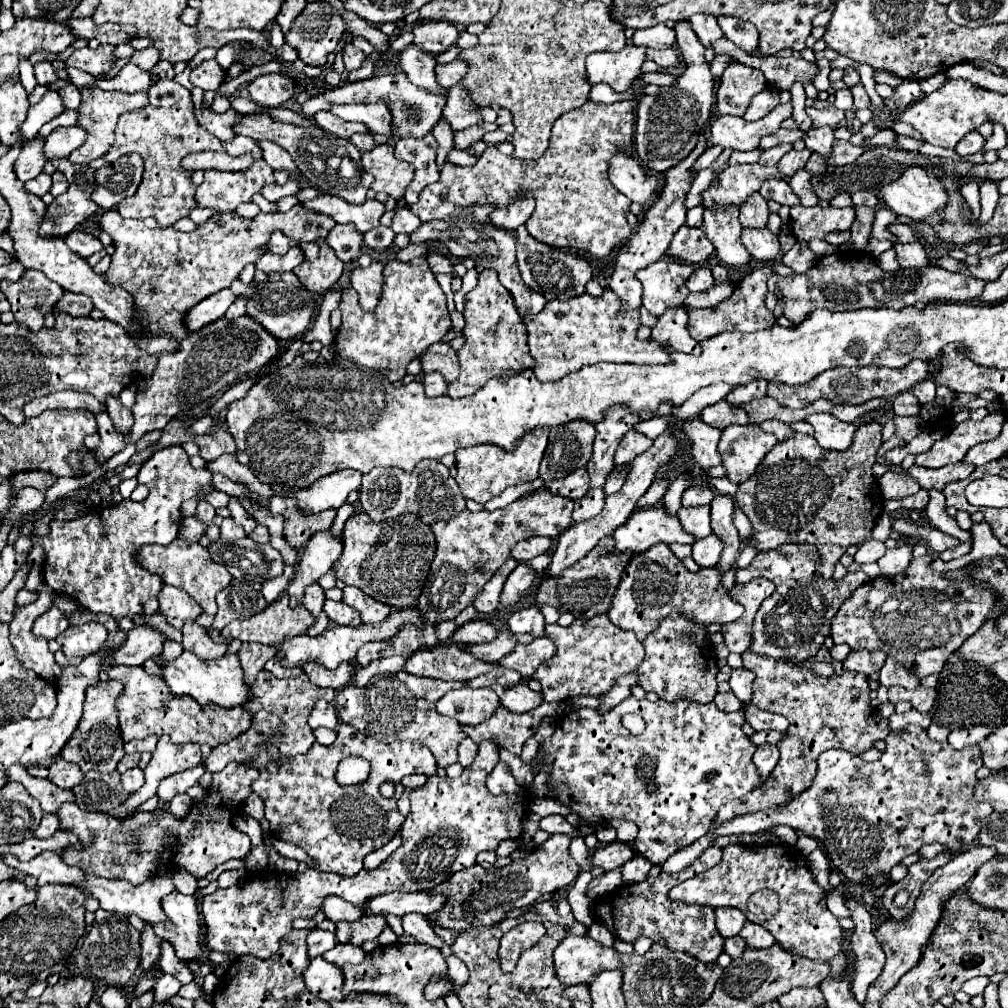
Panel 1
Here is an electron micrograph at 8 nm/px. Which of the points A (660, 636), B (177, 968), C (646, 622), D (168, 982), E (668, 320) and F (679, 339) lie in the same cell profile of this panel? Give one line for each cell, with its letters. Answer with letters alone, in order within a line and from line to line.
A
B
C
D
E F

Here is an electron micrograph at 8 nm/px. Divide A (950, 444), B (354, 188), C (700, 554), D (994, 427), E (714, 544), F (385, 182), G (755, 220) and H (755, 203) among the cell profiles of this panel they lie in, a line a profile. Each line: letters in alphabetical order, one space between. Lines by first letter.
A D
B
C E
F
G H

